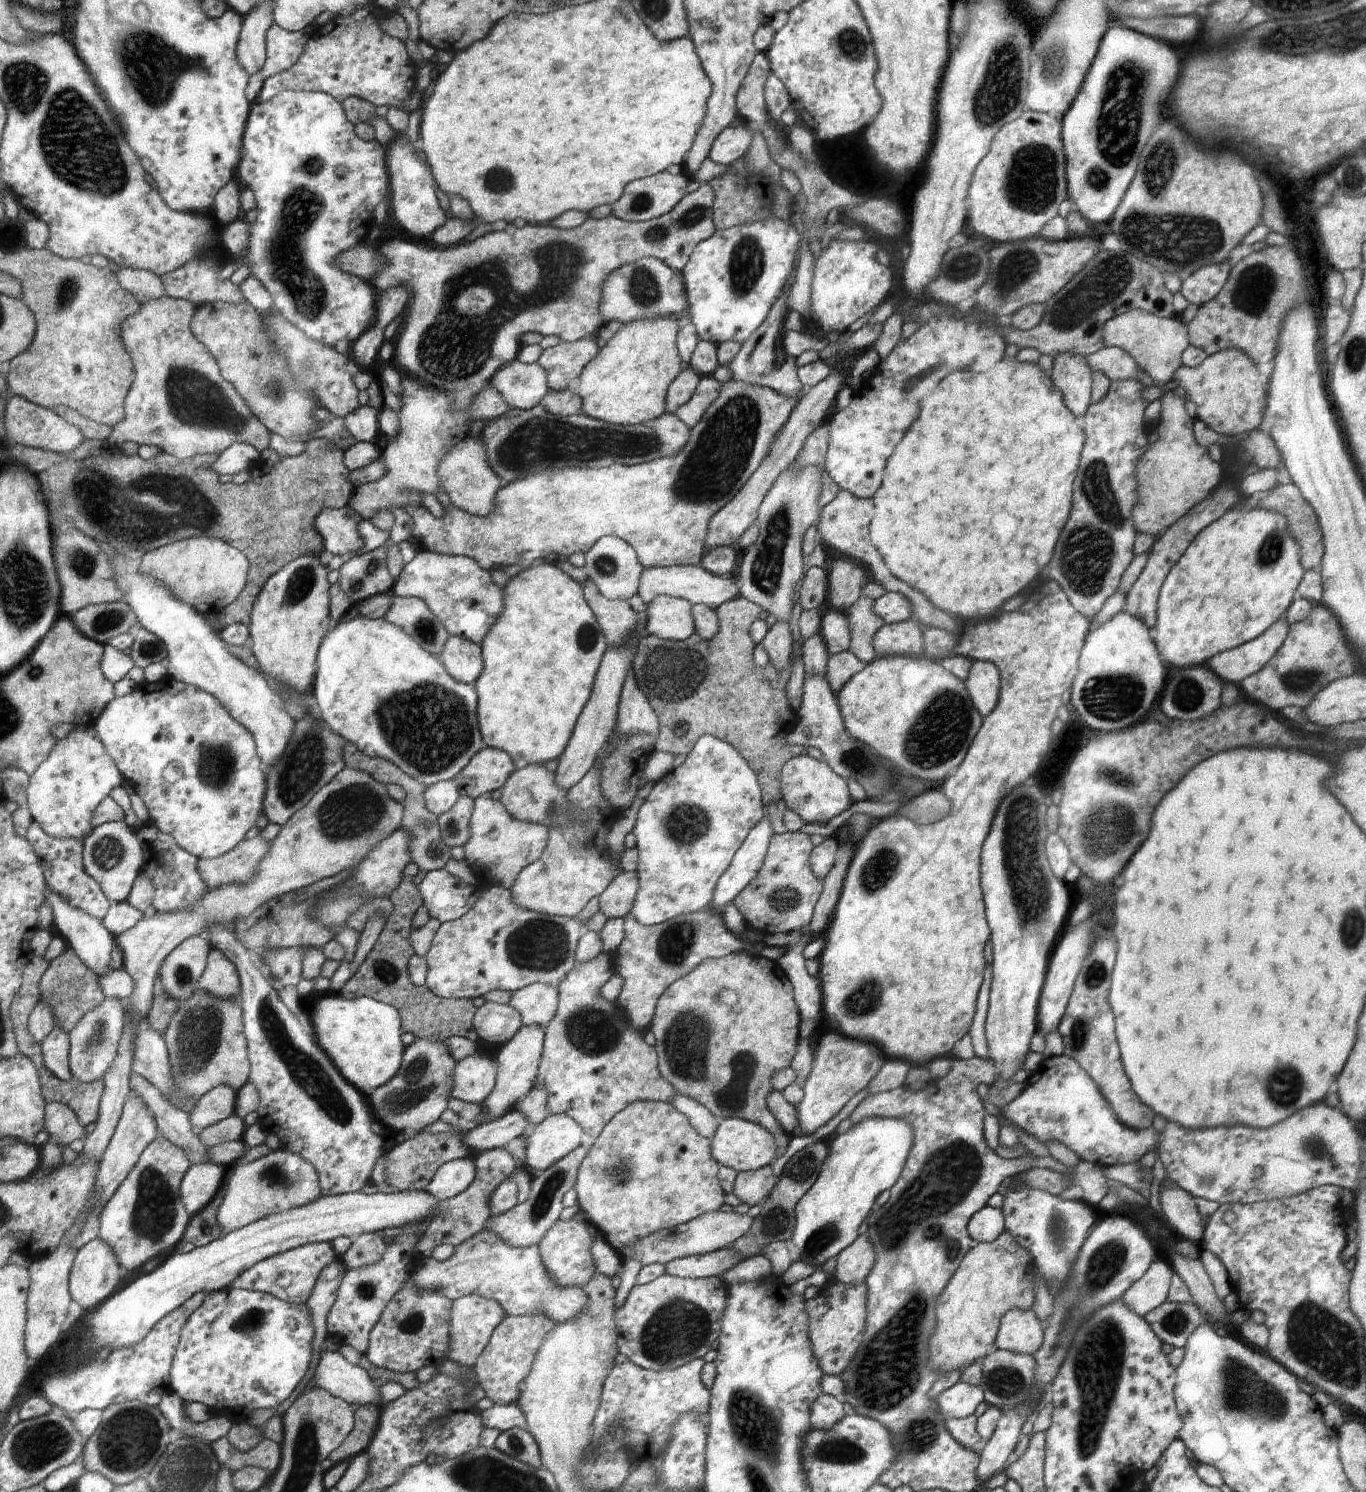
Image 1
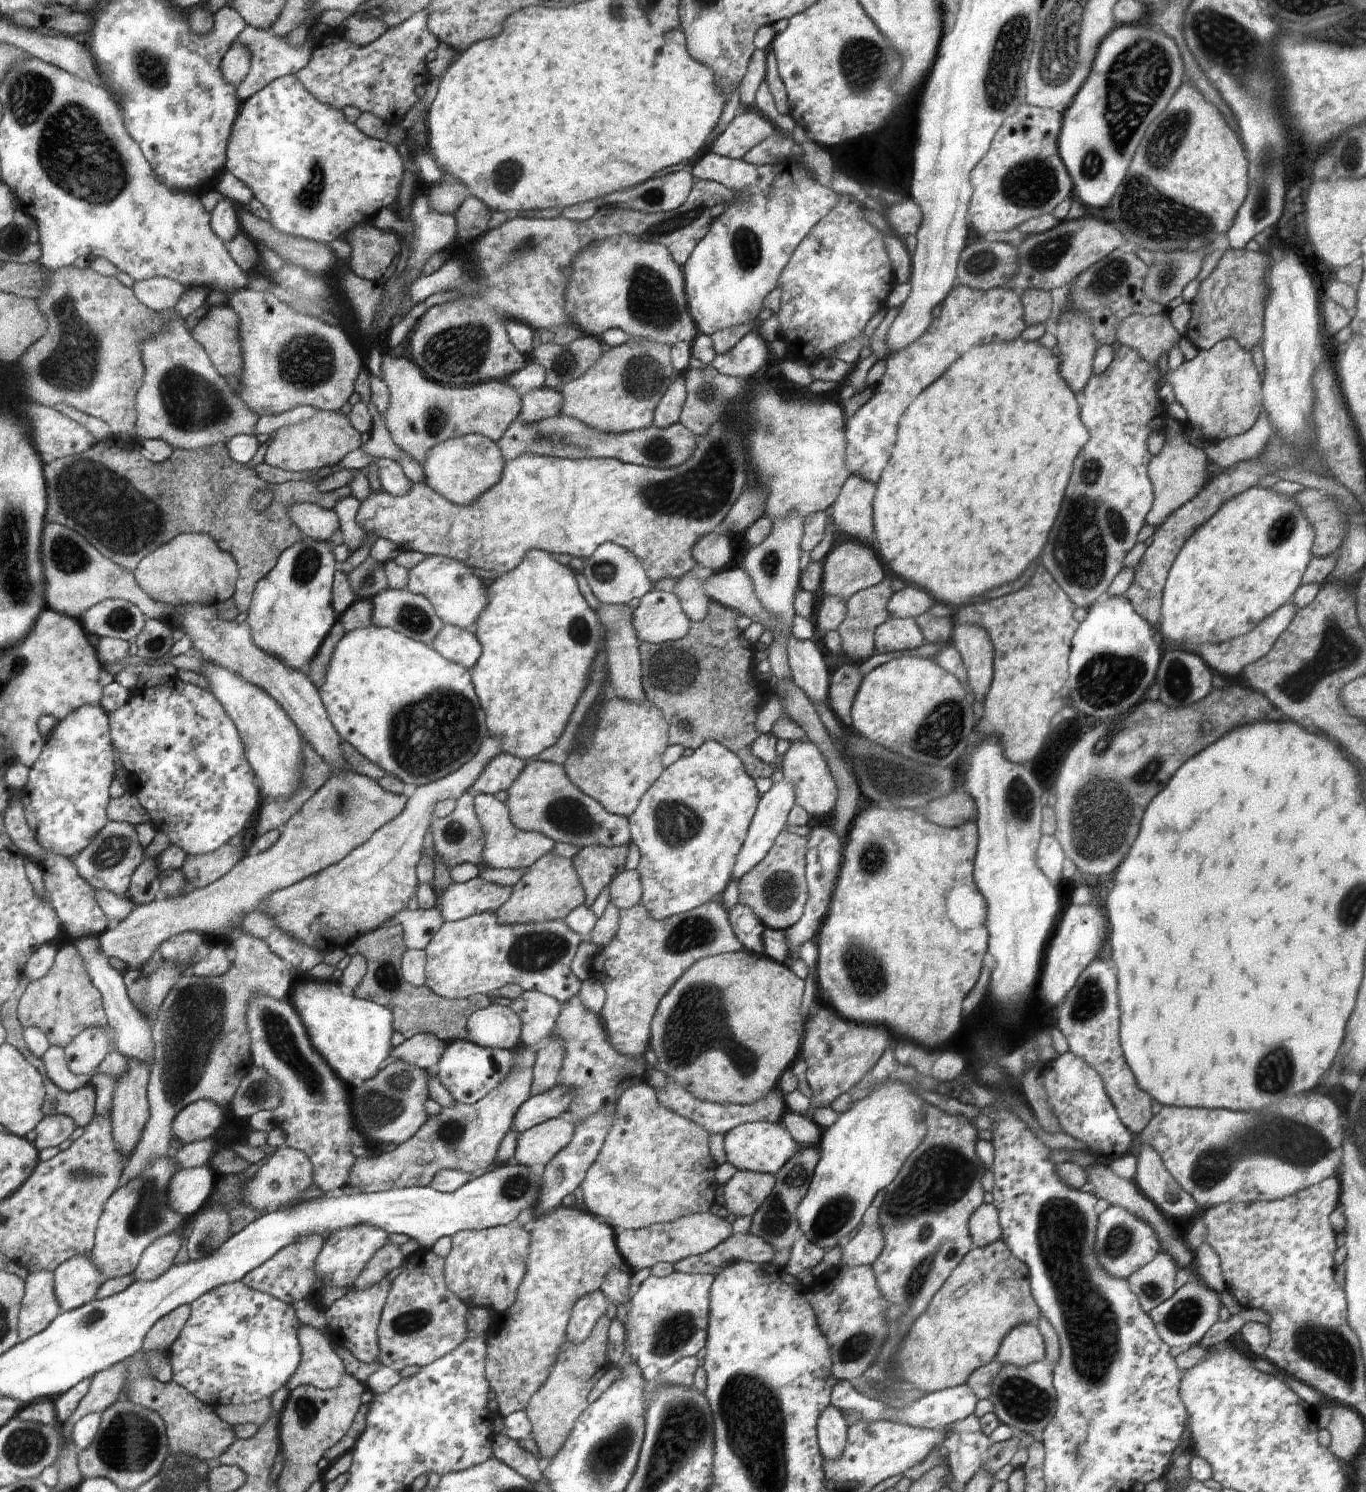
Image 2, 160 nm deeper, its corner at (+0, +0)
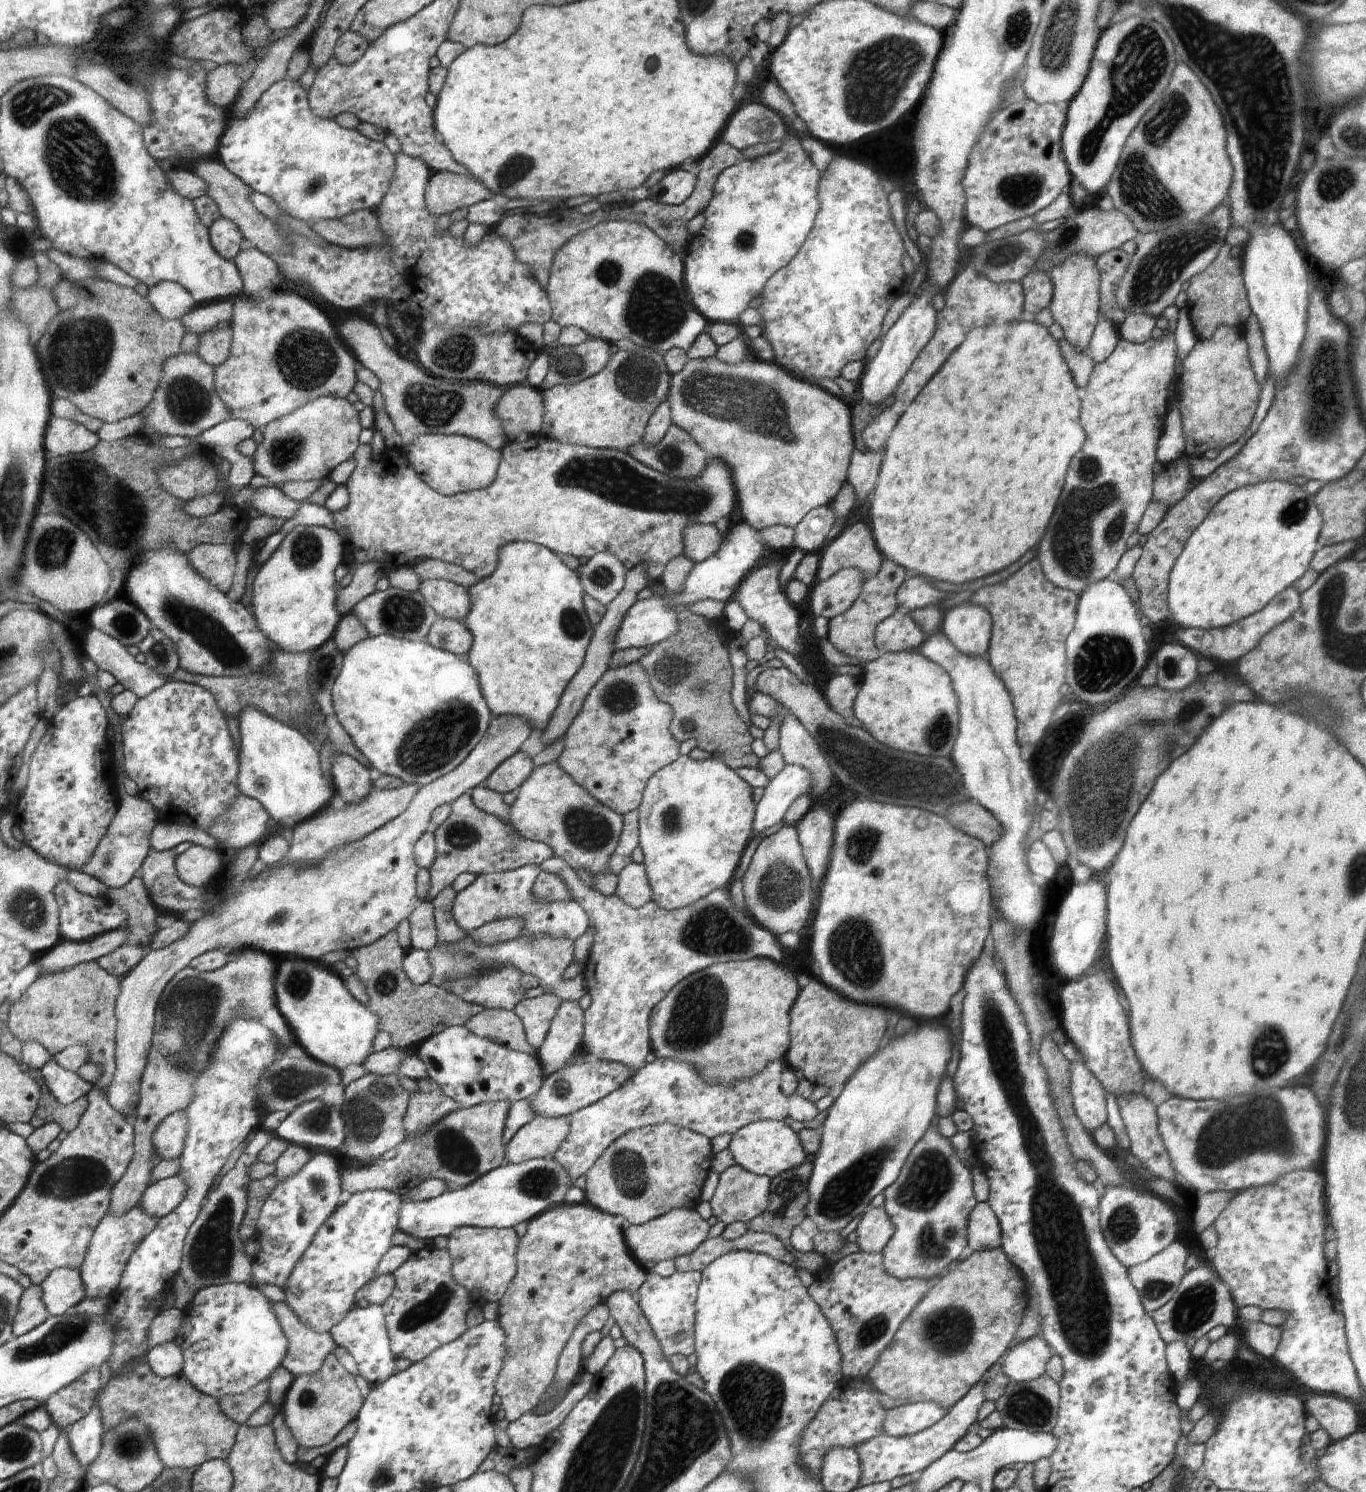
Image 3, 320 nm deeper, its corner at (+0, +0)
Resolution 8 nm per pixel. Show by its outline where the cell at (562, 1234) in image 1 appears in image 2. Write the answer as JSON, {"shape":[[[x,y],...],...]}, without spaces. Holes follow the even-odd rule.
{"shape":[[[557,1206],[556,1209],[552,1209],[549,1213],[533,1220],[531,1227],[529,1228],[529,1233],[532,1236],[530,1237],[529,1242],[529,1256],[528,1262],[526,1263],[526,1272],[524,1278],[521,1280],[521,1284],[518,1285],[516,1298],[509,1309],[494,1315],[488,1330],[485,1332],[487,1340],[485,1377],[487,1378],[487,1381],[490,1382],[490,1388],[492,1388],[492,1390],[494,1390],[494,1394],[496,1394],[495,1399],[499,1404],[498,1414],[503,1417],[526,1409],[530,1400],[534,1397],[534,1394],[539,1392],[541,1386],[544,1385],[546,1380],[550,1377],[551,1369],[555,1365],[557,1355],[559,1354],[559,1349],[565,1344],[566,1340],[568,1340],[568,1324],[571,1320],[571,1314],[575,1306],[578,1302],[580,1302],[581,1298],[598,1292],[607,1274],[610,1274],[610,1271],[613,1269],[631,1272],[628,1267],[624,1266],[624,1262],[622,1262],[622,1258],[620,1258],[620,1254],[618,1254],[619,1248],[617,1244],[614,1244],[614,1242],[617,1242],[617,1240],[614,1240],[614,1230],[612,1230],[608,1224],[604,1224],[604,1220],[602,1222],[598,1222],[590,1211],[584,1212],[584,1210],[578,1210],[578,1208],[574,1208],[573,1206]]]}

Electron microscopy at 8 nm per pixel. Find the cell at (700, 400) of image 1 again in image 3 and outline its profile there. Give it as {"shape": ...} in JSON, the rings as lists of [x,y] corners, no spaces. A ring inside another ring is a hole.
{"shape":[[[704,358],[700,360],[689,359],[684,369],[672,376],[672,388],[669,390],[670,412],[672,412],[672,423],[681,427],[692,436],[694,440],[710,457],[718,456],[720,460],[724,460],[730,466],[734,484],[738,488],[738,506],[742,513],[743,521],[749,523],[754,529],[760,531],[762,528],[770,528],[770,526],[788,526],[795,528],[804,516],[810,510],[820,506],[830,505],[834,502],[834,498],[838,496],[838,492],[842,490],[842,486],[847,483],[848,468],[851,462],[852,452],[855,450],[851,411],[844,399],[839,399],[826,390],[822,390],[814,382],[804,380],[799,376],[785,371],[775,362],[761,362],[760,360],[742,360],[738,364],[724,364],[720,360],[713,358]]]}

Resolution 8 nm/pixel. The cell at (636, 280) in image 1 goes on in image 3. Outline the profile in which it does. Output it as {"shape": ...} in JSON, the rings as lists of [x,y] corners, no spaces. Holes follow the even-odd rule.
{"shape":[[[622,219],[599,222],[569,238],[553,258],[546,290],[550,290],[550,298],[554,298],[554,322],[562,329],[578,327],[588,336],[608,342],[628,338],[638,347],[664,354],[670,349],[688,352],[706,328],[704,315],[692,306],[684,279],[685,266],[664,239],[643,222]]]}

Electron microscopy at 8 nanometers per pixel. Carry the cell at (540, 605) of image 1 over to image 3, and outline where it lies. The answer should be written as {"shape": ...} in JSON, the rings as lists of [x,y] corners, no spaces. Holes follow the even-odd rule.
{"shape":[[[525,541],[512,542],[509,545],[502,546],[502,550],[498,554],[500,556],[498,556],[496,572],[492,576],[476,582],[474,586],[468,589],[473,606],[464,620],[464,624],[469,630],[474,630],[474,650],[470,650],[467,659],[470,666],[473,666],[474,671],[477,672],[478,682],[481,682],[482,696],[486,699],[492,716],[508,716],[508,714],[510,716],[520,716],[532,726],[532,730],[536,729],[544,732],[546,726],[549,725],[550,718],[557,711],[569,683],[573,681],[573,678],[584,665],[585,655],[588,653],[590,642],[593,641],[595,631],[590,626],[590,620],[588,620],[588,616],[584,612],[584,604],[582,604],[585,590],[582,590],[582,584],[580,584],[576,572],[572,572],[552,550],[548,550],[540,544]]]}

